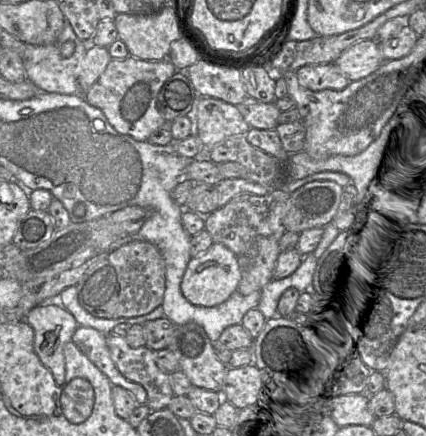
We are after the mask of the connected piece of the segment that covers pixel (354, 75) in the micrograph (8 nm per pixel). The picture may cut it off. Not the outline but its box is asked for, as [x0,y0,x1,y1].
[334,40,383,81]

